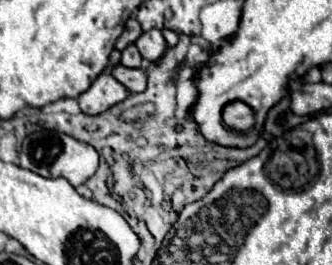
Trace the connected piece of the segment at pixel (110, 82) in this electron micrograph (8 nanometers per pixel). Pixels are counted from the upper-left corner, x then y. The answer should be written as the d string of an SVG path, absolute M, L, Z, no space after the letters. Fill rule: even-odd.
M109 72L99 74L99 78L85 90L77 102L81 106L81 112L85 114L101 114L113 104L119 104L127 98L127 90L123 84L119 84Z

